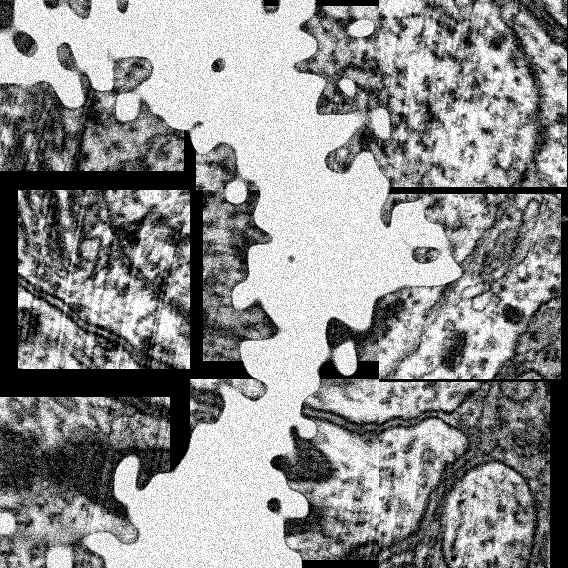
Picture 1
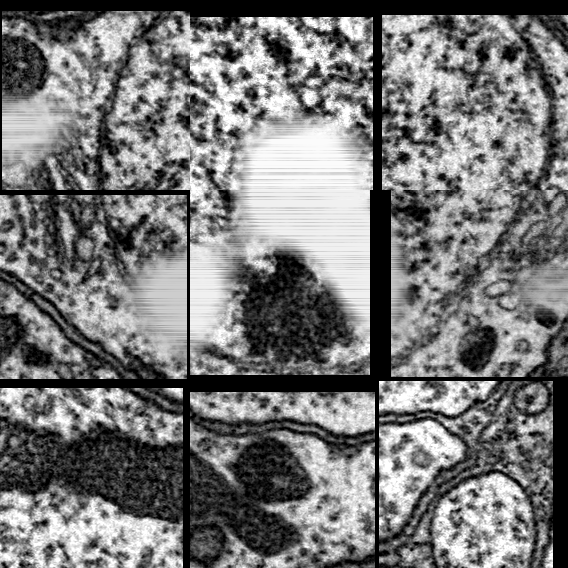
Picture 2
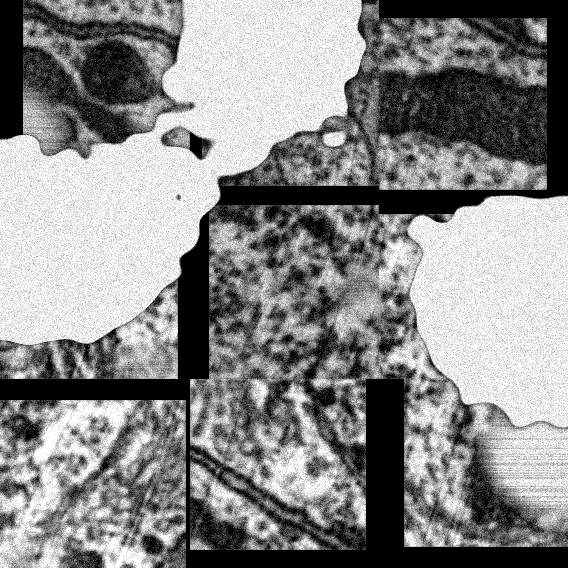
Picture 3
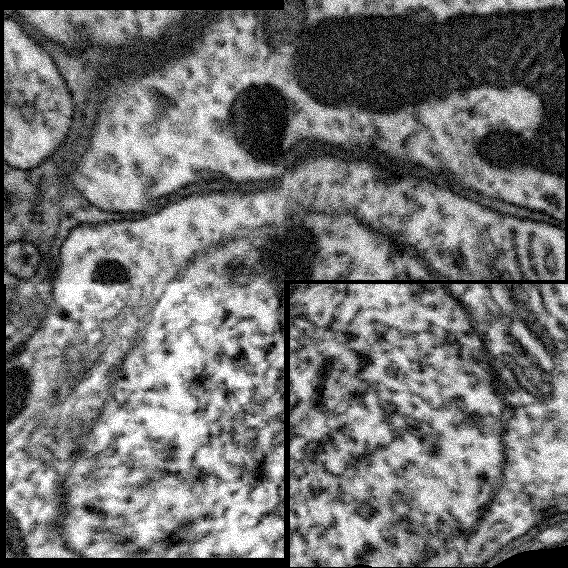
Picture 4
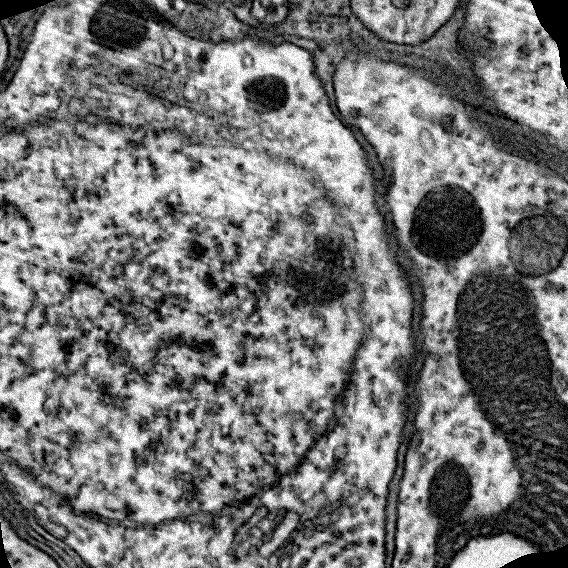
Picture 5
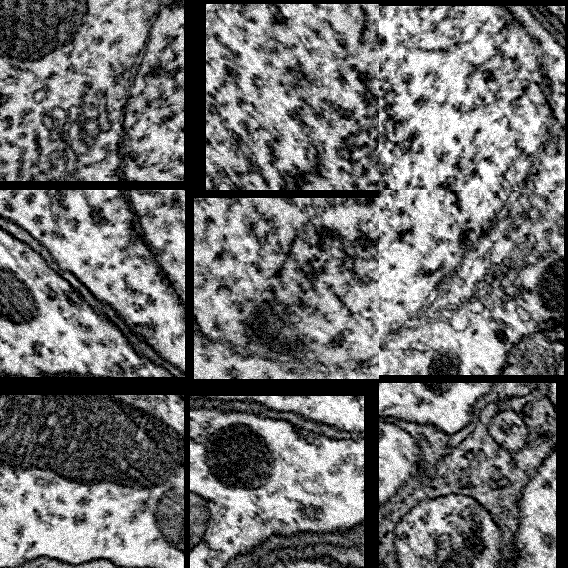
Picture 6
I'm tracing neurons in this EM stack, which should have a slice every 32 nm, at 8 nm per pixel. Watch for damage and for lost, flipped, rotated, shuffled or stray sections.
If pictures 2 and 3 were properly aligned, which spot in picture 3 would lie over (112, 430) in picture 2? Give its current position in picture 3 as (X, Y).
(470, 76)

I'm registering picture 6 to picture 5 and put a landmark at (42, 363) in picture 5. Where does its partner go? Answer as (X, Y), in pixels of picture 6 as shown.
(364, 50)

